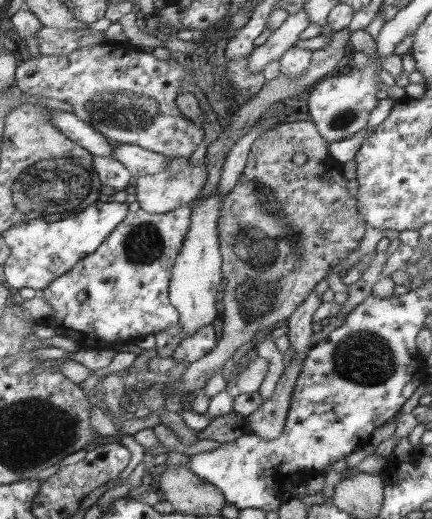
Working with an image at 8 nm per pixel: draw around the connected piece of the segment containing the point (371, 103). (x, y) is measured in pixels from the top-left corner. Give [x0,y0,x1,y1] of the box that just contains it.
[309,58,383,144]

